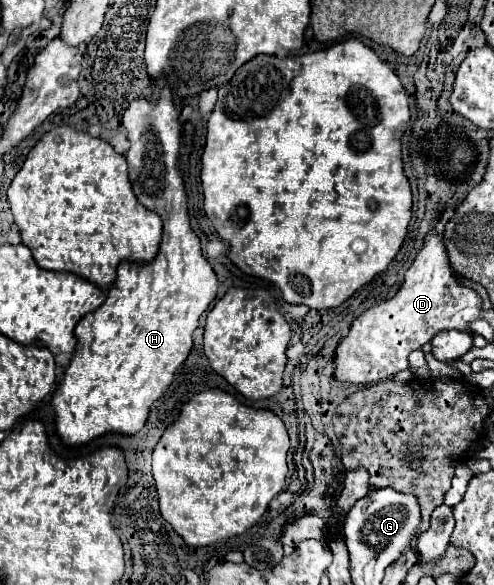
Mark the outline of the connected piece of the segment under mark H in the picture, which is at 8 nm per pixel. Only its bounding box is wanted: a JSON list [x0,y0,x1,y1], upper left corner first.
[53,85,219,445]

